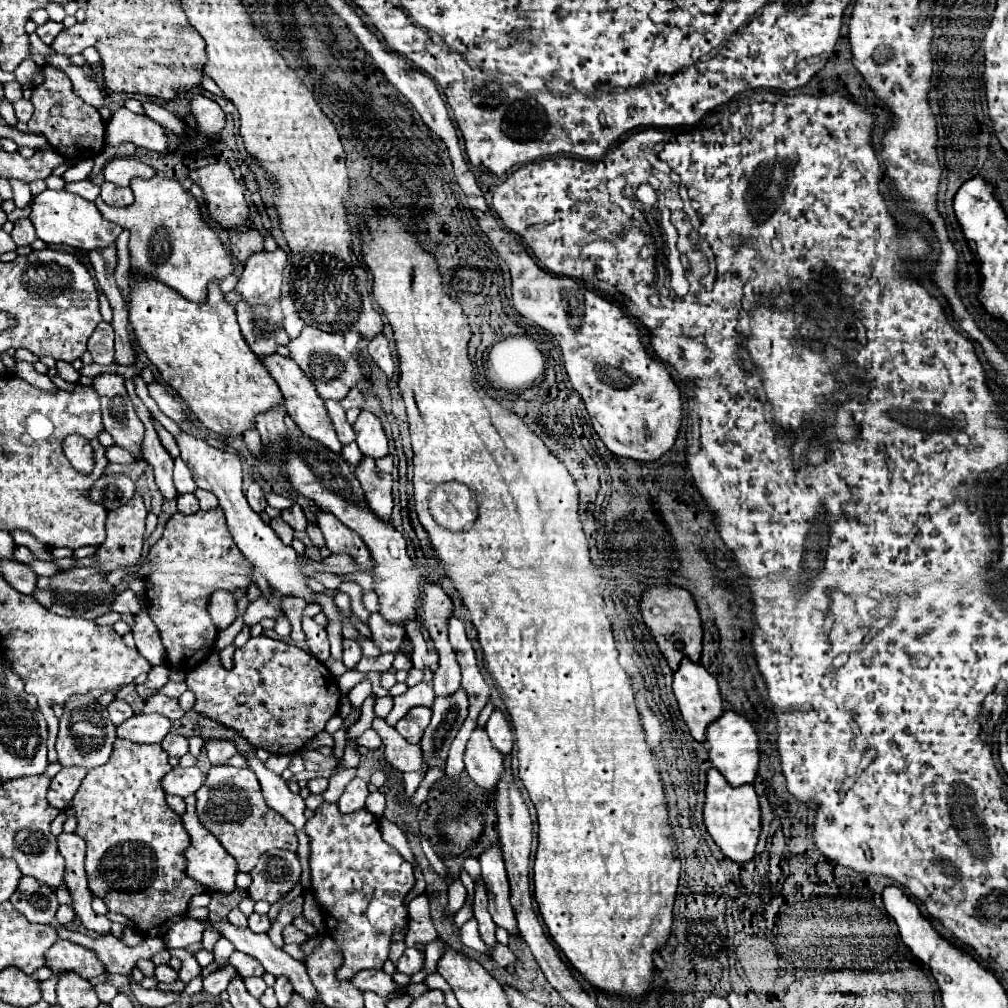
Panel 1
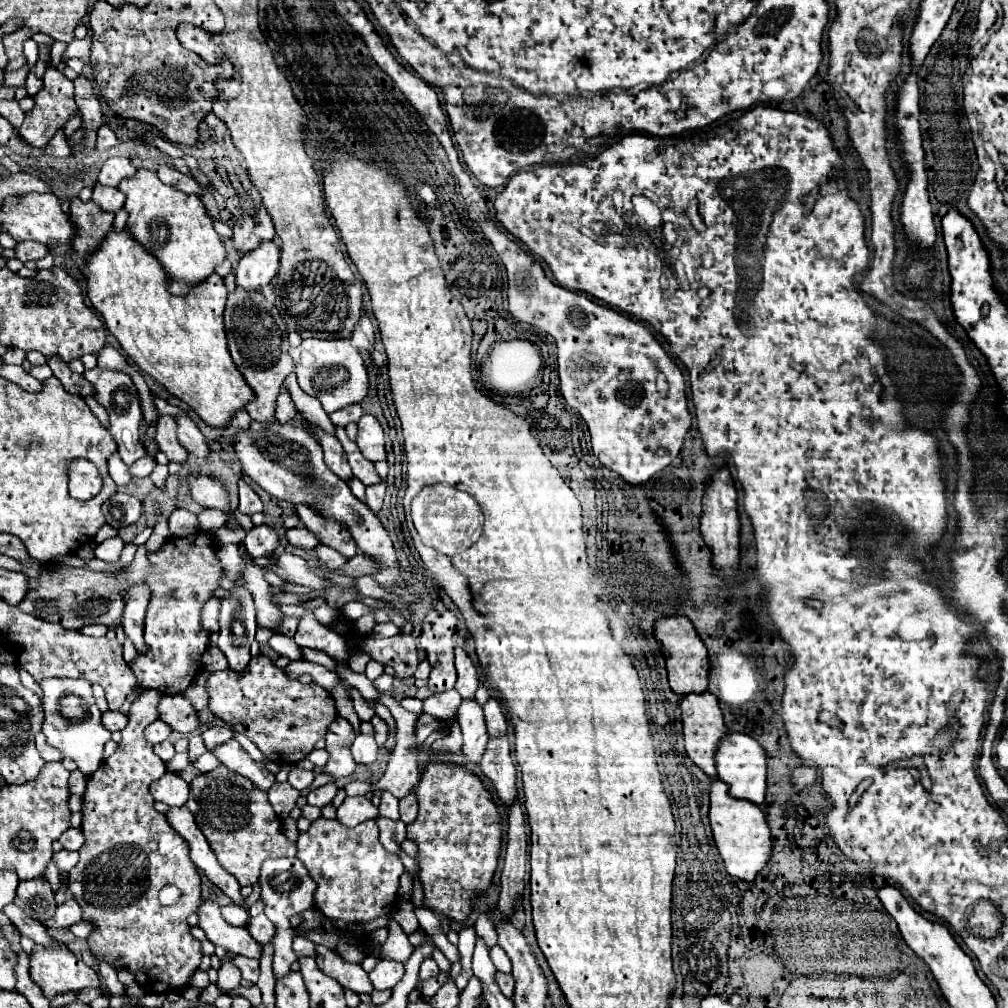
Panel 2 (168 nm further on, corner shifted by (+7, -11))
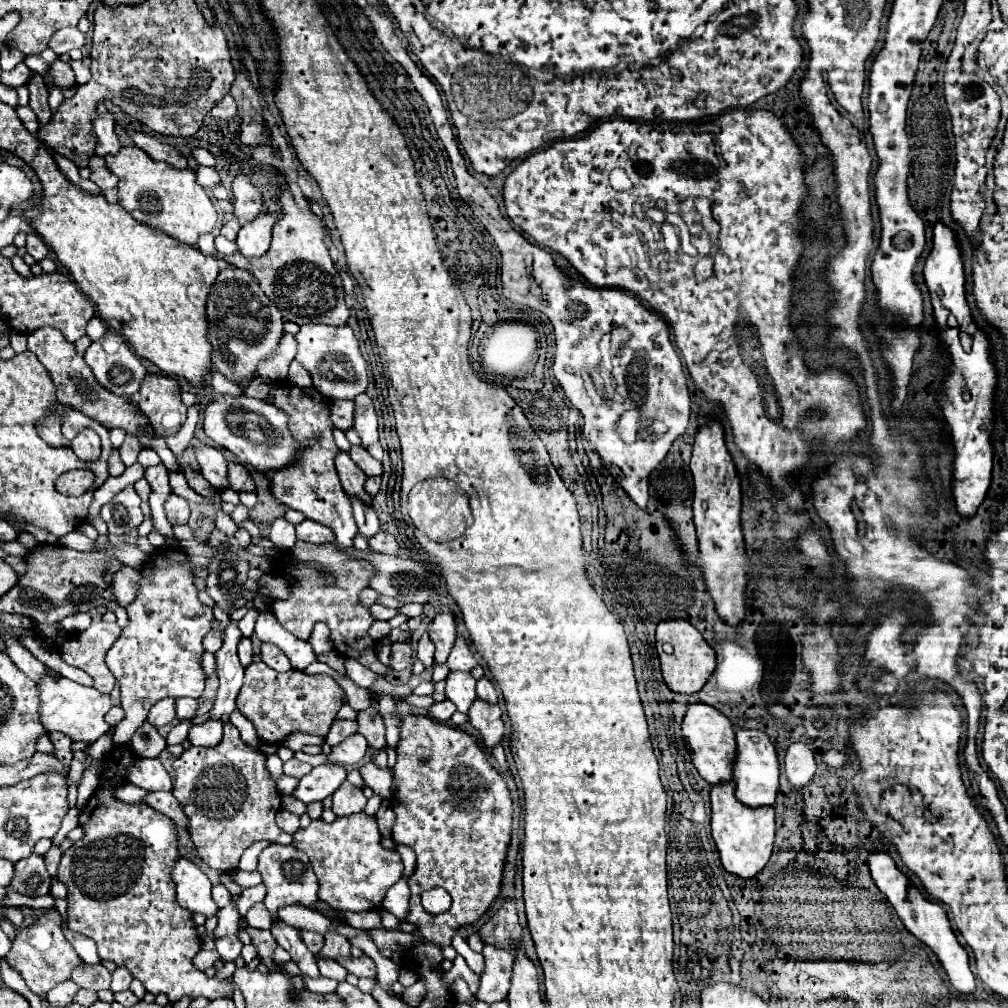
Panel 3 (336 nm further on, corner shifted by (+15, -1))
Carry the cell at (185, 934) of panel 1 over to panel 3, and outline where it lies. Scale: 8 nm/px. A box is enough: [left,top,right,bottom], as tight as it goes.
[172,858,218,918]

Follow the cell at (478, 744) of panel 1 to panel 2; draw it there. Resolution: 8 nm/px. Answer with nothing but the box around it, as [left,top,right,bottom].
[458,698,488,764]

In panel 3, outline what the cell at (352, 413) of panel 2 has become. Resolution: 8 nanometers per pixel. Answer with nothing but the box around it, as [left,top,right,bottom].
[332,400,354,430]

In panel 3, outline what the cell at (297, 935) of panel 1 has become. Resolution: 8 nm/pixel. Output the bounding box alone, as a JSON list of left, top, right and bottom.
[302,932,324,954]

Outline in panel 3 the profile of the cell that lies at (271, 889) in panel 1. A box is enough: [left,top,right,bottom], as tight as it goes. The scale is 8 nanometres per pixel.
[258,844,318,922]

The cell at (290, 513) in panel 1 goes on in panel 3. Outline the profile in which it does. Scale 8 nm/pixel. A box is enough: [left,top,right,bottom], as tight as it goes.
[296,520,334,544]

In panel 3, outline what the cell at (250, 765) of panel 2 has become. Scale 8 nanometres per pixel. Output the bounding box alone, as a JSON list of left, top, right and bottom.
[188,720,224,748]

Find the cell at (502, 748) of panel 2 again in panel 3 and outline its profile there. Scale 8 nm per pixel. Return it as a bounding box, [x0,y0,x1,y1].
[468,698,504,752]

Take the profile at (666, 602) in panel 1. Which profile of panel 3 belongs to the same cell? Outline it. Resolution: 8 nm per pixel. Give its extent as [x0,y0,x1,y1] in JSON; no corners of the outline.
[656,620,716,694]

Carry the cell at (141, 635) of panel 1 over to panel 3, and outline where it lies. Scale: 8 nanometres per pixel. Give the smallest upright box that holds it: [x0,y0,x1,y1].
[112,566,140,608]

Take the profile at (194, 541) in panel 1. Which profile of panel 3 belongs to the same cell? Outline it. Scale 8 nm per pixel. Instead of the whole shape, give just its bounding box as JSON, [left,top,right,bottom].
[106,546,212,746]

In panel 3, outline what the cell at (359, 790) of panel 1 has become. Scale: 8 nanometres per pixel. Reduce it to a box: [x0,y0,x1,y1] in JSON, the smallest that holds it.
[332,782,366,816]

